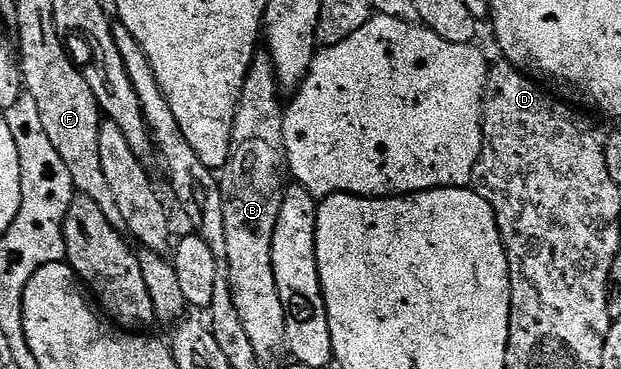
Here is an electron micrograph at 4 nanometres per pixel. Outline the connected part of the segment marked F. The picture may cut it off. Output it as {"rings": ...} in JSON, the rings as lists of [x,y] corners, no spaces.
{"rings":[[[55,27],[45,29],[46,37],[36,36],[30,48],[32,52],[32,74],[26,78],[26,88],[31,99],[40,110],[40,117],[46,126],[46,134],[50,134],[50,142],[62,154],[62,160],[73,175],[77,193],[84,193],[104,212],[109,223],[120,226],[125,223],[124,214],[116,201],[116,191],[106,178],[106,170],[102,168],[100,153],[100,125],[102,111],[96,99],[95,90],[89,77],[84,77],[72,65],[68,52],[64,49],[63,35],[58,34]]]}

